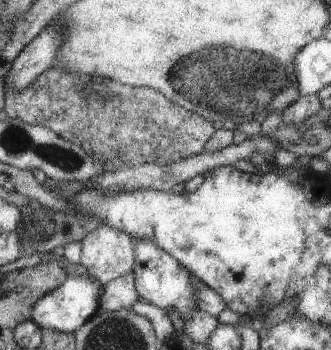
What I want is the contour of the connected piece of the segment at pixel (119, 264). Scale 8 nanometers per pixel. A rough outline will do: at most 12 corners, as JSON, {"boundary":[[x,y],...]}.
{"boundary":[[102,224],[80,264],[103,284],[134,268],[132,238]]}

